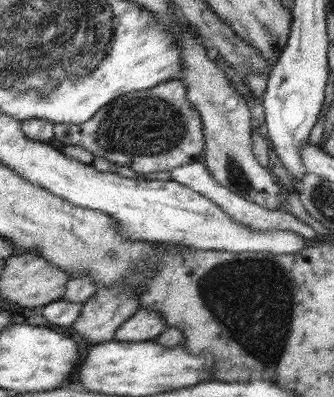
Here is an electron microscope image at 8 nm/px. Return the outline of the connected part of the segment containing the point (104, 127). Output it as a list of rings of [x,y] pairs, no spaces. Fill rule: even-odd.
[[[172,79],[150,89],[115,97],[83,124],[56,123],[52,137],[62,145],[78,145],[89,151],[94,158],[106,158],[108,162],[126,165],[130,169],[180,167],[194,161],[203,161],[206,139],[198,111],[196,121],[192,121],[194,106],[187,99],[184,83],[179,79]],[[150,157],[154,159],[152,165],[148,163]]]

